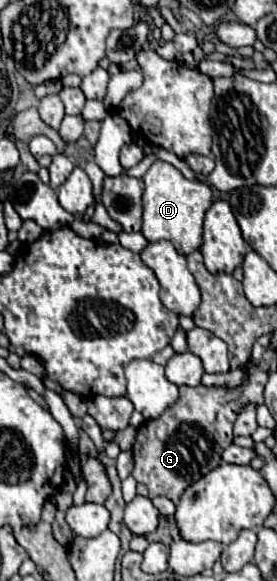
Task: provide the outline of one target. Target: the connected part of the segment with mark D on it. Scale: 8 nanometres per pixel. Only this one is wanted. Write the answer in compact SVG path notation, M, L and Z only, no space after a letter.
M155 160L143 176L143 236L149 242L169 240L179 254L197 250L203 242L203 216L213 202L213 192L205 182L187 180L173 164Z

